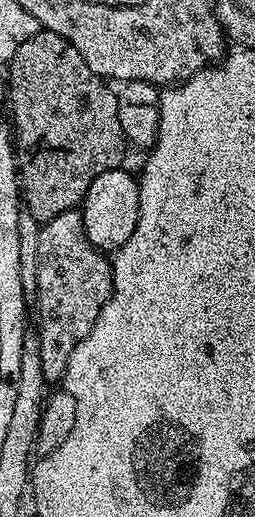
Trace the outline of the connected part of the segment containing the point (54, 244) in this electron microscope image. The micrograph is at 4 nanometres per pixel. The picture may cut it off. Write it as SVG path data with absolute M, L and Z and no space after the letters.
M78 209L60 213L52 221L41 224L38 263L36 334L40 361L47 384L58 385L65 380L72 349L79 347L82 339L88 337L100 309L114 292L116 275L111 260L88 241L82 224L82 212Z

